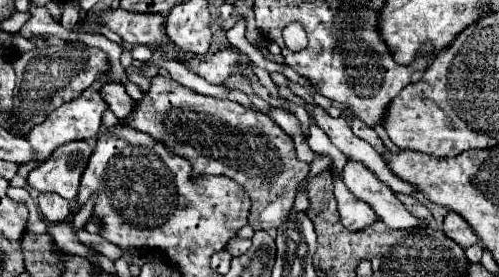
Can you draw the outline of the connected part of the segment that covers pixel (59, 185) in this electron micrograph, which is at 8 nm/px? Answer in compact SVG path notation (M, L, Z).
M59 147L45 163L37 165L29 173L27 183L39 193L57 193L73 201L77 197L85 167L87 157L83 157L81 149L77 153L65 153L65 149Z

